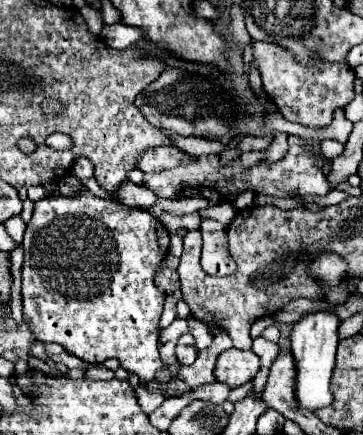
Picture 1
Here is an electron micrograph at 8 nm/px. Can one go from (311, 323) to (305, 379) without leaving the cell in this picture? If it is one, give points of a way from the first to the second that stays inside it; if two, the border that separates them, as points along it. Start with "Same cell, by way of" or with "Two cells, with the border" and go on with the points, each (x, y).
Same cell, by way of (306, 332)

